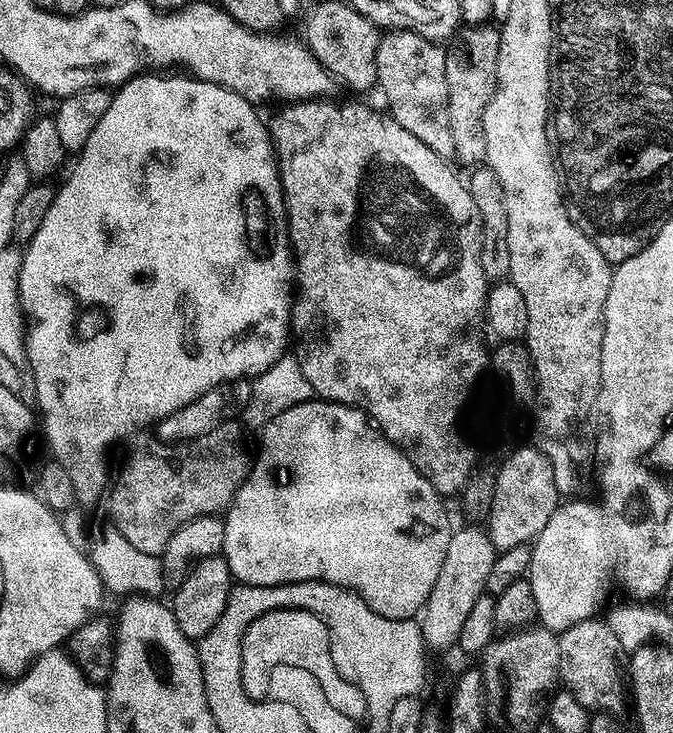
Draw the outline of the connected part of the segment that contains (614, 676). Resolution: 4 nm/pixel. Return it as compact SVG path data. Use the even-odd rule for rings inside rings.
M593 618L583 620L567 630L559 633L560 642L560 678L559 683L569 692L580 705L592 714L623 717L624 711L630 708L630 668L626 663L626 650L614 634L611 623L607 619Z

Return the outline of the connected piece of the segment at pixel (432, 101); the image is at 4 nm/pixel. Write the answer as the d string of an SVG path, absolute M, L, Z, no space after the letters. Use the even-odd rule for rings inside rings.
M409 28L385 31L376 51L376 84L384 91L391 119L445 158L453 155L448 125L447 57L447 51L437 41L422 38L422 34Z

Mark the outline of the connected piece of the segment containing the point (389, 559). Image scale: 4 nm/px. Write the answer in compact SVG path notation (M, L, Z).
M311 398L300 405L291 406L278 414L265 425L260 436L260 453L255 453L248 478L238 494L228 505L224 522L223 557L237 585L249 584L272 588L275 584L300 584L304 580L320 580L323 584L336 584L363 598L366 606L382 618L391 620L410 620L424 607L426 598L430 598L430 590L434 590L434 582L438 582L438 570L442 570L442 562L446 558L446 546L450 546L450 538L454 524L448 521L448 512L444 509L445 497L434 490L434 486L412 465L407 452L396 447L387 440L370 423L369 417L361 409L351 404L335 404L332 400Z

